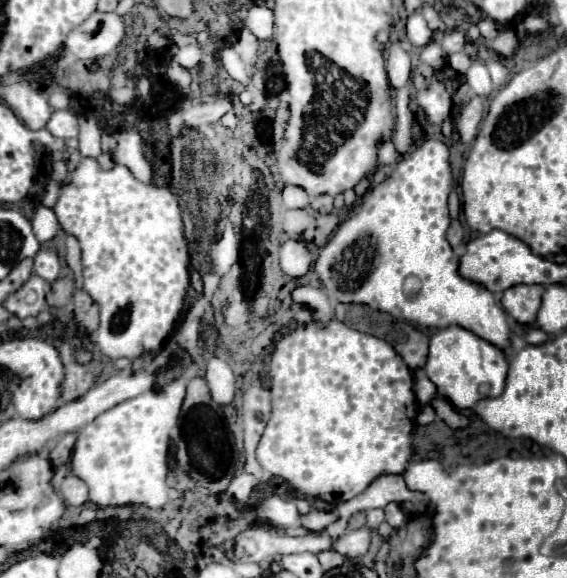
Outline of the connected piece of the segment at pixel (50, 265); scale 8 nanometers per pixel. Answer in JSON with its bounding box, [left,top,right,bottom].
[33,248,59,282]

